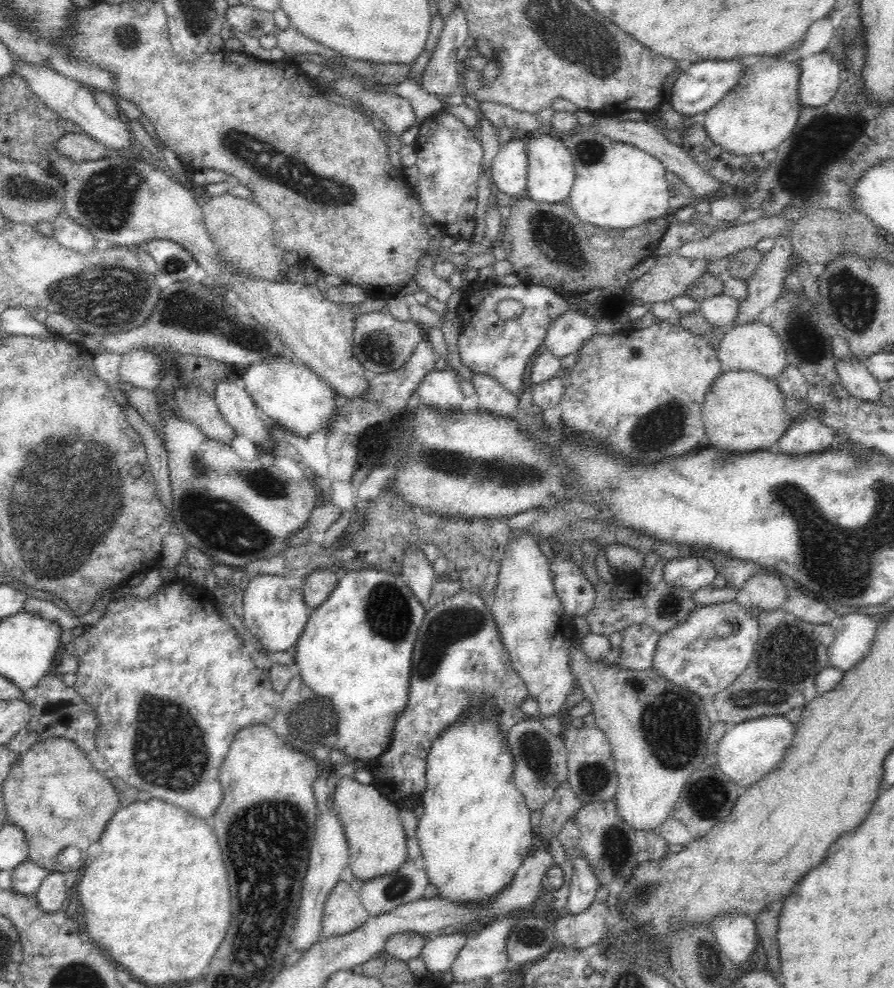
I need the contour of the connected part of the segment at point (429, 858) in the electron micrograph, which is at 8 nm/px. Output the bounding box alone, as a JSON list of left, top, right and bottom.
[415,700,535,904]

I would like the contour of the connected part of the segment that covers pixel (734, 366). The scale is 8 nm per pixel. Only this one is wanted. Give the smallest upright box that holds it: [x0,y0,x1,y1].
[717,321,787,379]

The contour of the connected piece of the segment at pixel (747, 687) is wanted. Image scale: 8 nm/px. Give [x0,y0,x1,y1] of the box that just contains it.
[712,607,829,725]

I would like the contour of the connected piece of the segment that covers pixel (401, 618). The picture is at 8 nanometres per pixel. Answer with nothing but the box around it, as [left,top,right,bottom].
[293,570,424,760]

